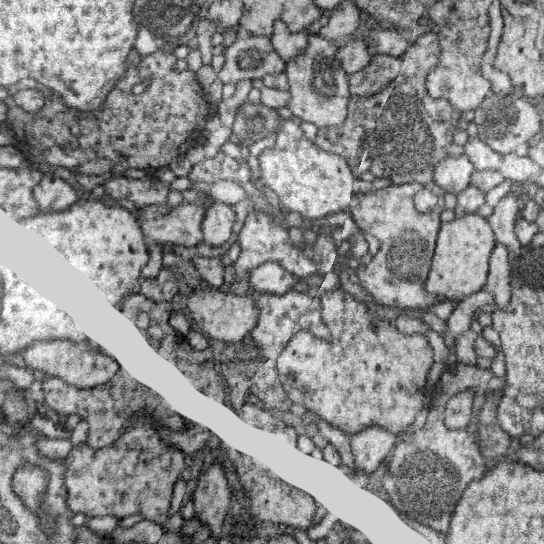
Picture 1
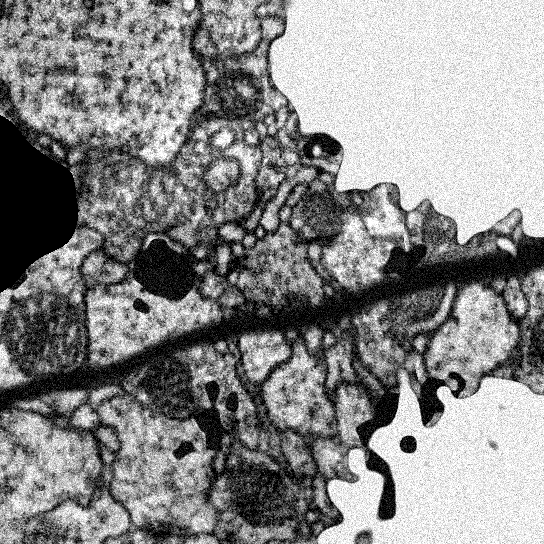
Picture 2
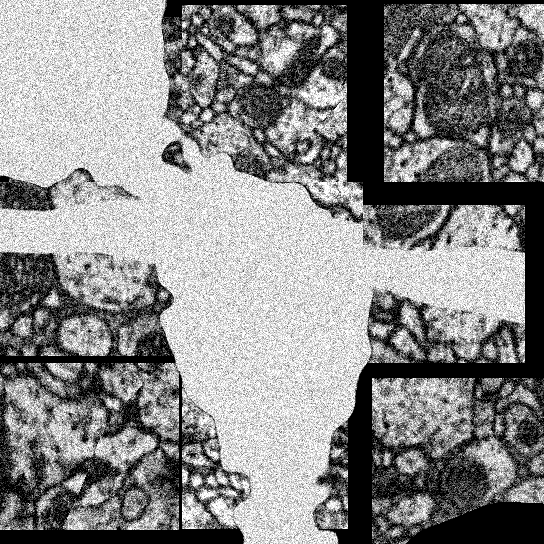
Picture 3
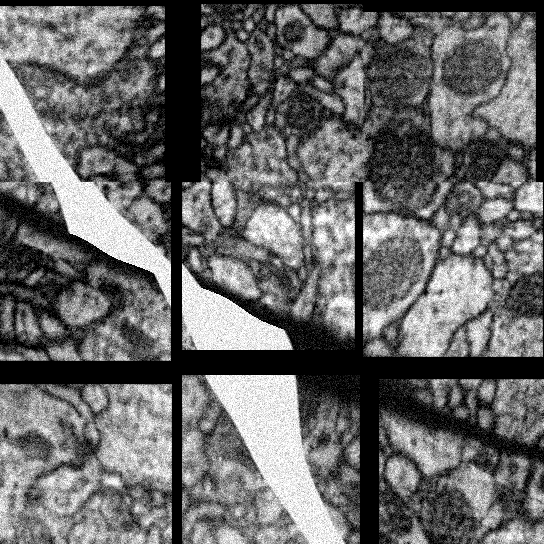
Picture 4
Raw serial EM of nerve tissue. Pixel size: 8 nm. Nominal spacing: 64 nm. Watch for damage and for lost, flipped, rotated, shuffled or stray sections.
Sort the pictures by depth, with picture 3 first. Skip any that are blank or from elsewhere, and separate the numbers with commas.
3, 2, 4, 1

